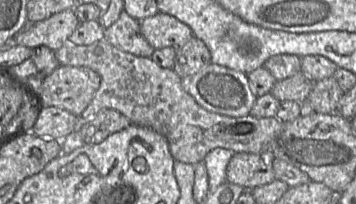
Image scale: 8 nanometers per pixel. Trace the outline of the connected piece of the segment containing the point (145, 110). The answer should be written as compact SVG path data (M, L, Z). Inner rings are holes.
M104 39L96 41L90 45L76 45L70 42L69 40L67 40L67 42L61 48L55 50L54 53L60 65L87 67L95 71L96 73L98 73L101 78L100 86L98 90L96 91L95 95L93 96L90 104L86 107L86 109L81 113L80 116L77 116L78 118L80 118L81 121L87 121L91 119L102 109L115 109L121 114L123 114L125 117L127 117L130 120L131 124L148 127L156 131L157 133L163 135L168 141L169 150L172 157L175 160L181 161L184 163L197 164L199 162L204 162L205 156L210 151L212 151L213 149L217 147L229 149L233 151L234 153L236 152L266 153L266 151L268 150L268 144L280 133L284 125L284 122L279 120L276 116L269 117L269 118L255 117L251 115L247 115L245 117L228 117L225 115L208 111L204 109L202 106L200 106L195 101L195 99L184 90L182 86L182 78L176 74L173 68L163 68L160 65L156 64L150 57L141 57L141 56L131 54L129 52L125 52L111 45Z

